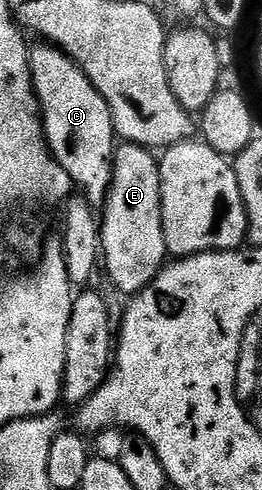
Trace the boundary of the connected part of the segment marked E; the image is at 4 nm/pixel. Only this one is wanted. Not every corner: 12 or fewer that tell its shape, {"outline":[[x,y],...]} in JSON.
{"outline":[[126,143],[100,220],[104,273],[125,295],[168,261],[151,150]]}

